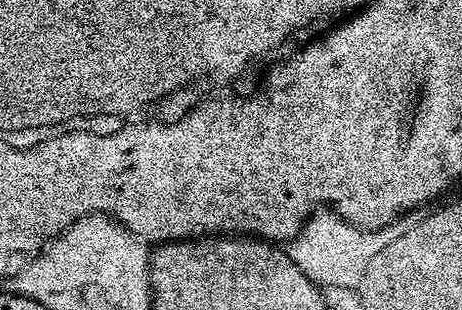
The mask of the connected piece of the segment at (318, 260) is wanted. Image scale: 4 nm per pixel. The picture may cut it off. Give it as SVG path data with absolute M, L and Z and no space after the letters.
M322 211L315 214L300 236L294 239L289 252L290 258L319 288L357 290L365 284L368 270L380 252L396 243L401 236L408 235L412 227L424 223L426 216L422 211L408 213L387 228L365 230L348 224L332 211Z

